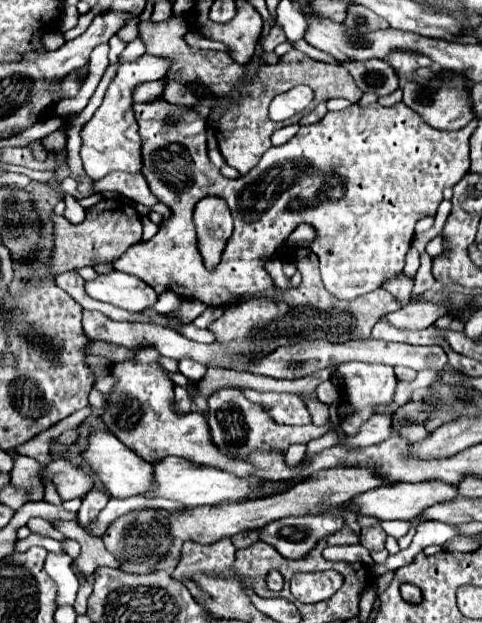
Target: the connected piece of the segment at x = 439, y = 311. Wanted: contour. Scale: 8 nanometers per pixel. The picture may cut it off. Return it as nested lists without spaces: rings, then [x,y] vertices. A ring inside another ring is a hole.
[[[409,303],[405,307],[401,307],[399,311],[393,311],[389,315],[385,315],[383,319],[389,321],[393,327],[397,329],[409,329],[409,331],[419,331],[429,327],[431,323],[437,321],[437,317],[441,317],[443,313],[447,313],[447,307],[443,305],[433,305],[433,303]]]

